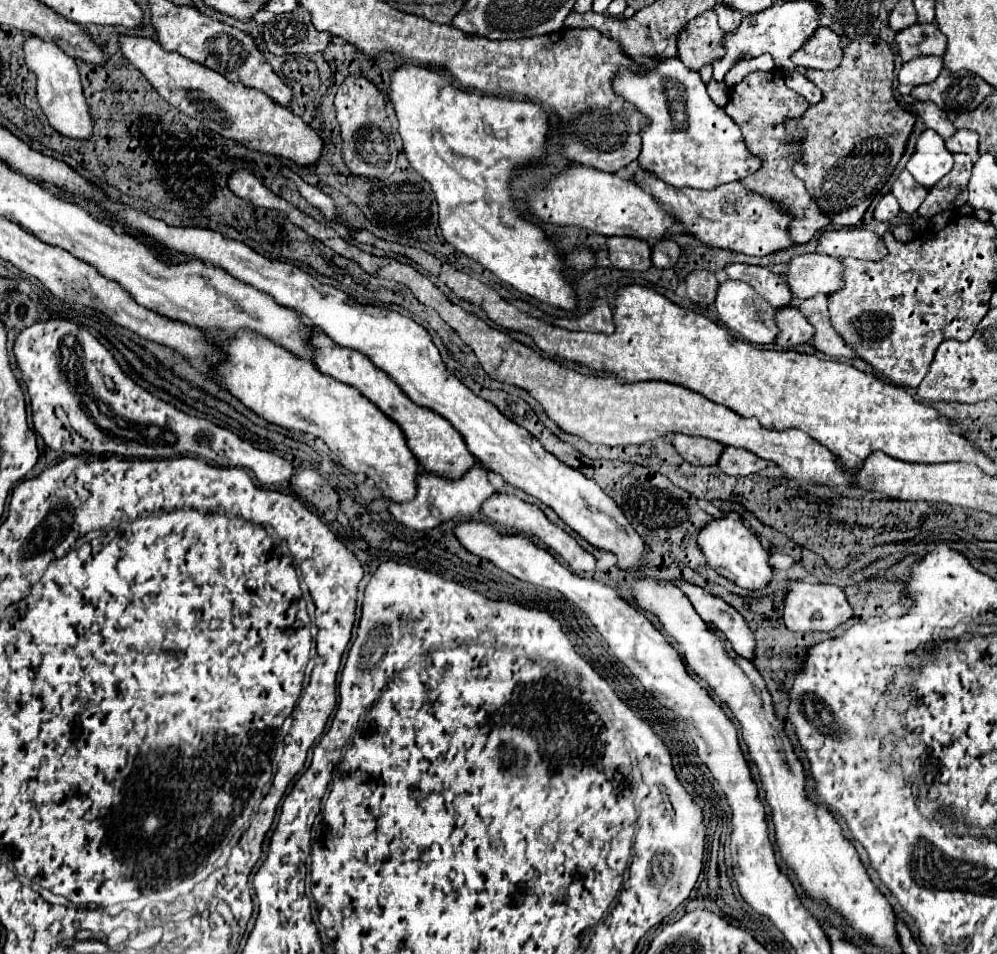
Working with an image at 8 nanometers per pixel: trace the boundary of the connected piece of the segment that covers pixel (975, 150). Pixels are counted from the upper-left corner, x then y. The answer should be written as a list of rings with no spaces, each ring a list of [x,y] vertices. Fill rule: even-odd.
[[[959,129],[951,139],[945,141],[951,153],[967,153],[971,161],[979,159],[979,135],[969,129]]]

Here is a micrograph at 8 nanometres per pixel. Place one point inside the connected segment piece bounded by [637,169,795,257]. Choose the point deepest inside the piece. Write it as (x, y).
(733, 217)

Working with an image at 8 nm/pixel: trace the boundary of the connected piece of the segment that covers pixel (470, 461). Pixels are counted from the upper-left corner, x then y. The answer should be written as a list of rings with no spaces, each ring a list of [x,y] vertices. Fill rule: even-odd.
[[[319,329],[311,331],[311,345],[313,345],[313,363],[317,365],[317,369],[321,373],[359,389],[373,405],[377,405],[391,421],[395,421],[401,427],[401,431],[407,439],[409,451],[415,455],[415,459],[419,461],[419,465],[425,471],[435,473],[435,475],[447,475],[447,477],[451,475],[451,479],[455,479],[455,477],[461,477],[469,467],[475,465],[475,457],[469,453],[463,437],[455,431],[455,427],[447,419],[437,415],[435,411],[413,403],[397,387],[397,383],[393,383],[387,373],[375,369],[373,363],[363,353],[359,353],[355,349],[339,347]]]

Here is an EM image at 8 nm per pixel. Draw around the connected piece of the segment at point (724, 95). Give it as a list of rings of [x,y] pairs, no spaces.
[[[711,81],[707,85],[707,91],[709,91],[709,97],[719,105],[719,107],[725,107],[727,105],[727,99],[729,99],[729,91],[725,87],[725,83],[717,83],[717,81]]]

